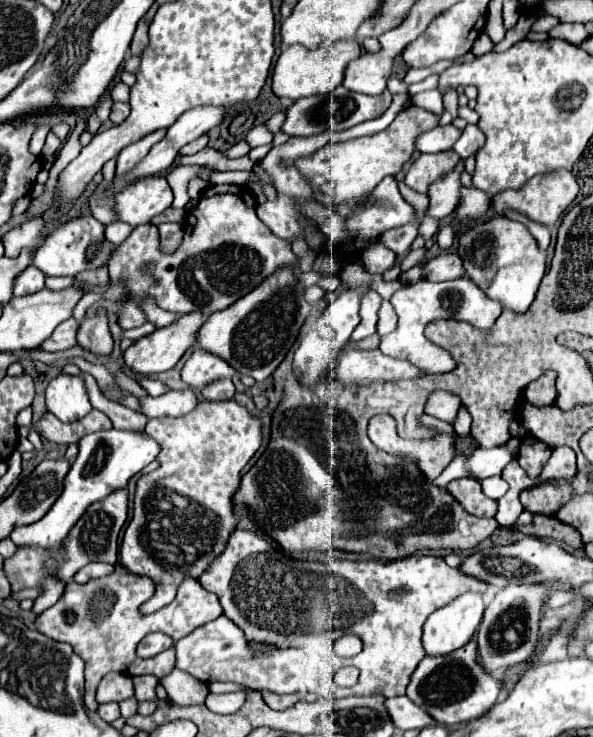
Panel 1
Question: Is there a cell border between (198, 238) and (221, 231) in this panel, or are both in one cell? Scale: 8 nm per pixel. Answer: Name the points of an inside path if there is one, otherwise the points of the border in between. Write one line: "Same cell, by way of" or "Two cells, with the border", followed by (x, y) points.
Same cell, by way of (210, 232)

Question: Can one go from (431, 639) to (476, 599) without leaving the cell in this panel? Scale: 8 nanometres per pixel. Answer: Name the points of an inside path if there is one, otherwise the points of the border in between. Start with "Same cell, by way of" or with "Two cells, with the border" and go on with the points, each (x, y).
Same cell, by way of (434, 640), (454, 612)

